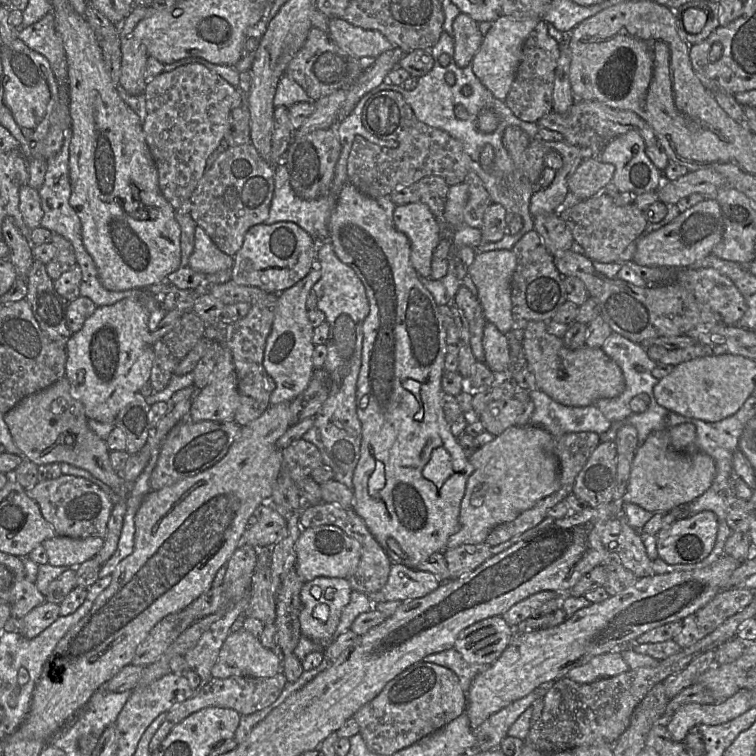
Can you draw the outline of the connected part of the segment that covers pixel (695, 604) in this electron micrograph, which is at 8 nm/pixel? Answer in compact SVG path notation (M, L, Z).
M723 554L714 563L701 569L643 577L620 593L608 597L607 600L591 603L579 609L557 626L515 634L502 655L475 676L470 684L465 713L469 718L471 729L475 731L492 714L527 696L541 684L565 677L571 669L585 664L593 657L608 653L621 644L633 641L653 628L673 621L682 621L686 616L706 605L719 592L725 590L725 580L741 564L742 562L732 556Z

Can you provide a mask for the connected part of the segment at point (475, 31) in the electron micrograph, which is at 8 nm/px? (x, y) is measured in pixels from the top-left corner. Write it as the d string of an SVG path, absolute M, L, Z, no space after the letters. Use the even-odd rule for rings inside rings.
M464 13L456 16L452 27L454 62L458 67L464 68L471 64L484 36L478 28L478 23Z

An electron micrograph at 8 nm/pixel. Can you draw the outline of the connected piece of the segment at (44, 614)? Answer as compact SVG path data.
M45 601L15 622L15 629L23 637L33 639L60 617L59 612L59 605Z

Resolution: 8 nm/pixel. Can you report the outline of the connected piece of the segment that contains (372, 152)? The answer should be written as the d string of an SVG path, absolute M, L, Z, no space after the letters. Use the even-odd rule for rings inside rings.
M380 91L372 96L363 108L362 123L374 136L383 140L396 140L399 143L396 148L387 148L373 144L361 136L355 137L347 160L348 182L369 197L375 199L389 196L395 189L411 185L427 176L439 176L448 186L453 186L464 182L465 176L470 171L462 143L445 131L418 121L410 105L397 91Z

